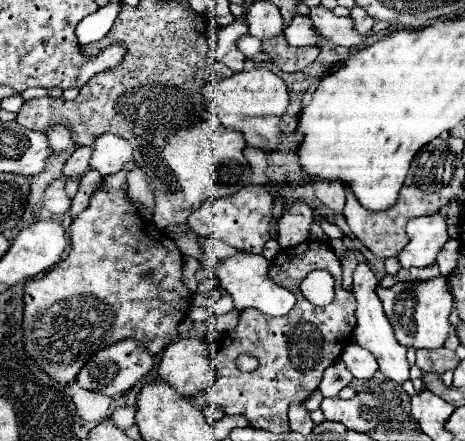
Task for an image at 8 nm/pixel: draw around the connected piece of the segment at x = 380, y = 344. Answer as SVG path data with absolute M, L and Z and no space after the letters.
M359 262L355 272L353 272L353 296L357 300L357 328L355 328L355 338L357 338L357 344L371 350L373 356L377 358L379 362L379 370L381 374L395 382L395 384L403 384L405 380L409 380L409 362L407 362L407 350L401 348L393 336L393 328L389 328L389 320L381 308L381 300L377 298L375 294L375 288L377 288L377 278L373 274L373 270L365 264L365 262Z

